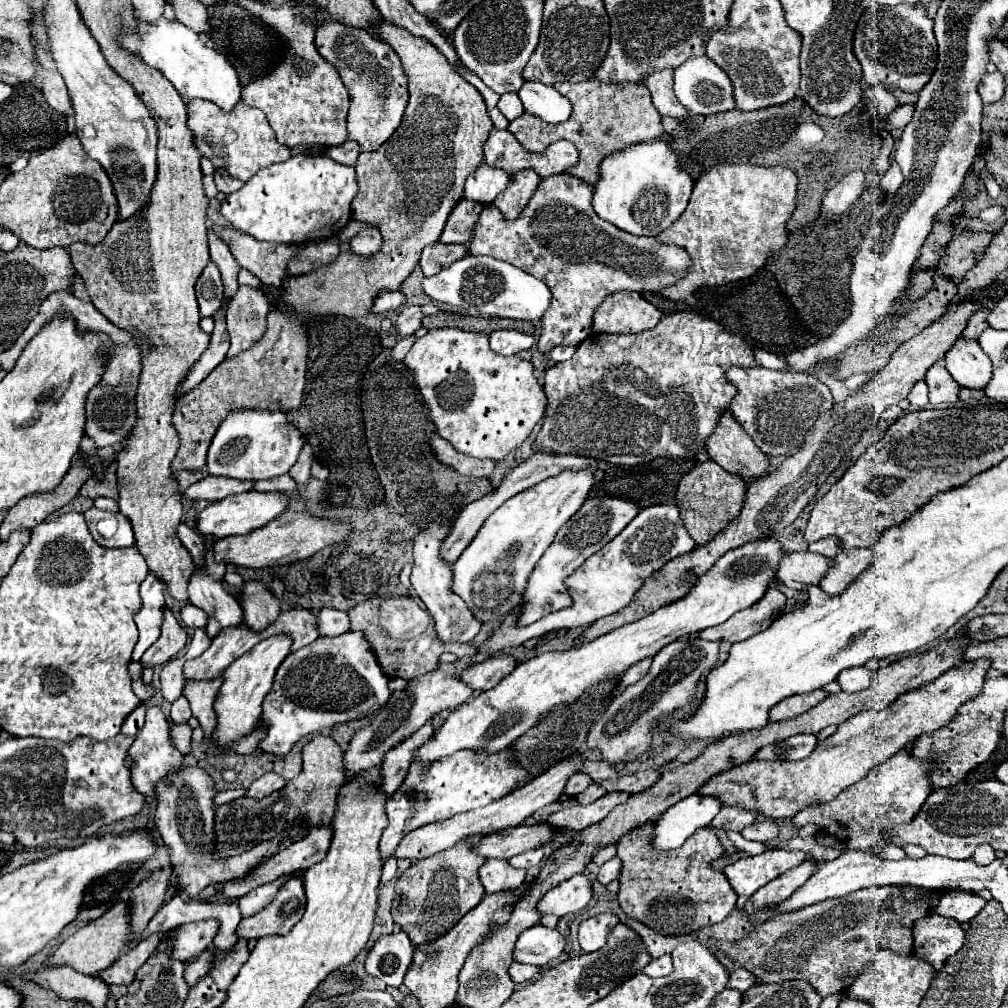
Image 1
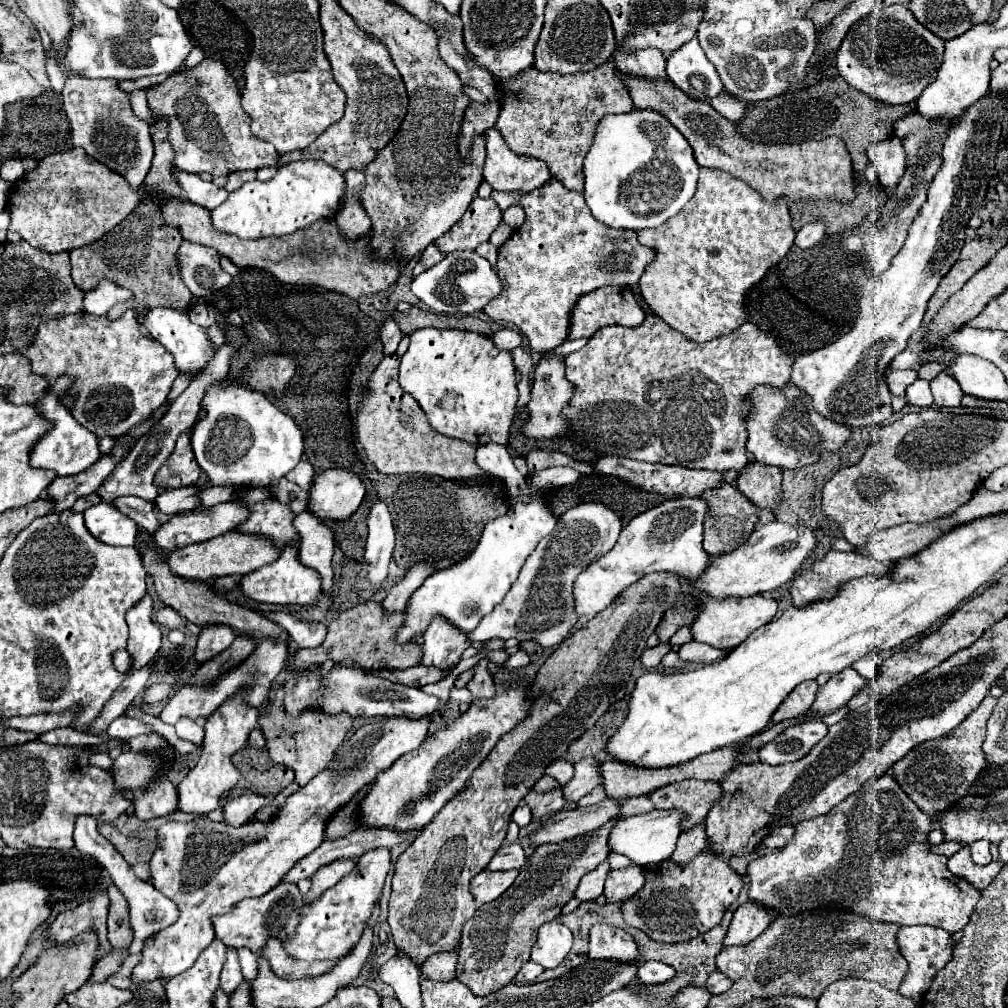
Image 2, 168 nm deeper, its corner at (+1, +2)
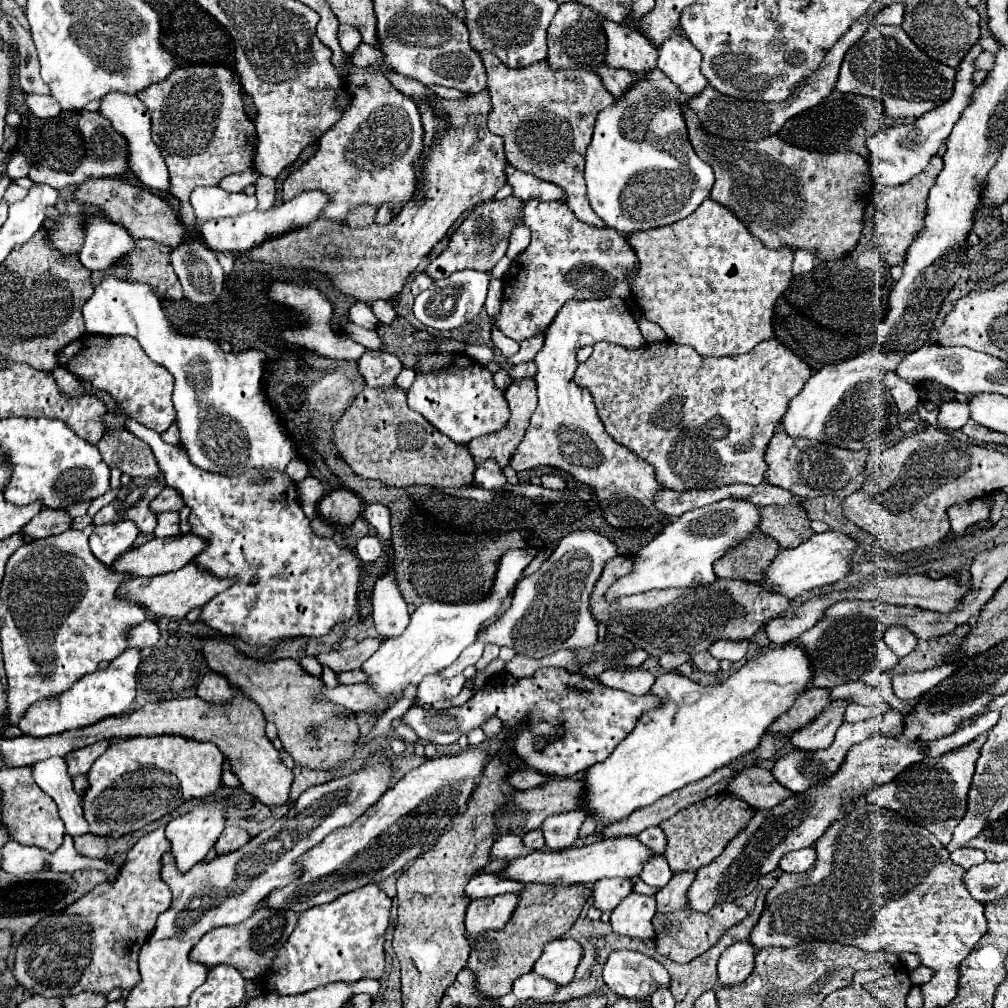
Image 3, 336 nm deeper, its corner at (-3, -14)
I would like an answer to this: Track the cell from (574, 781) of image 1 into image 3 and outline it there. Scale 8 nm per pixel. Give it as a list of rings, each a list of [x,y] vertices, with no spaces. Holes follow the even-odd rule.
[[[533,830],[533,832],[527,832],[523,836],[523,844],[533,848],[533,850],[541,850],[545,846],[545,840],[541,840],[541,830]]]

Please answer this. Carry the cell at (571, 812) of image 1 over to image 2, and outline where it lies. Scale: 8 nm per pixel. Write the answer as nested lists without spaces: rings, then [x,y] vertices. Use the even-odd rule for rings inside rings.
[[[627,796],[627,798],[615,798],[619,804],[619,810],[623,816],[633,816],[633,814],[645,814],[651,812],[655,806],[647,800],[647,796]]]

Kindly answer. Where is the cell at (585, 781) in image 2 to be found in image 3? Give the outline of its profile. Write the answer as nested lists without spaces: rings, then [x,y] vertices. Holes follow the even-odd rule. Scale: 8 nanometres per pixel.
[[[579,810],[563,812],[563,814],[547,818],[541,824],[545,846],[553,852],[569,848],[577,840],[577,832],[579,832],[579,826],[583,824],[583,820],[585,820],[585,814]]]

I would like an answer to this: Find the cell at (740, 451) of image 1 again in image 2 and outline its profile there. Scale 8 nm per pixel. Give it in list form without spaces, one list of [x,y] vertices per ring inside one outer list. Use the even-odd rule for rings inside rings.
[[[751,460],[749,466],[739,470],[735,486],[757,508],[775,512],[775,508],[781,504],[781,470],[775,466]]]

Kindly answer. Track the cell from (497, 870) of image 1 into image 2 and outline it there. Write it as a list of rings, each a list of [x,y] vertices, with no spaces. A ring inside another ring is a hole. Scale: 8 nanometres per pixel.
[[[483,870],[471,880],[471,892],[477,902],[487,904],[499,898],[517,878],[517,870],[509,872],[493,872],[493,870]]]

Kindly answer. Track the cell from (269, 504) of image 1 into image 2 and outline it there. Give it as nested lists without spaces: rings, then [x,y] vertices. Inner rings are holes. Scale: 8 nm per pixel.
[[[223,502],[223,504],[215,504],[211,508],[197,508],[197,510],[189,510],[189,512],[181,512],[175,514],[169,522],[165,522],[157,532],[155,532],[155,544],[163,550],[177,550],[189,544],[197,544],[197,542],[205,542],[209,538],[217,538],[229,530],[235,530],[239,524],[243,524],[249,518],[251,510],[237,502]]]

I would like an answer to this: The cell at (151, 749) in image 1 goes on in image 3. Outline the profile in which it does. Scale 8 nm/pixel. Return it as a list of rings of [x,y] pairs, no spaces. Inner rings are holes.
[[[163,828],[143,836],[125,856],[125,862],[119,868],[117,880],[101,882],[89,894],[79,898],[77,902],[69,904],[61,912],[55,912],[43,920],[39,920],[27,936],[17,944],[15,952],[15,966],[13,976],[31,994],[39,994],[45,998],[57,996],[65,998],[79,992],[97,992],[109,994],[113,988],[131,990],[141,982],[139,976],[139,950],[149,940],[155,930],[155,920],[161,912],[171,906],[171,892],[169,886],[161,878],[161,858],[169,852],[169,840],[165,840]]]

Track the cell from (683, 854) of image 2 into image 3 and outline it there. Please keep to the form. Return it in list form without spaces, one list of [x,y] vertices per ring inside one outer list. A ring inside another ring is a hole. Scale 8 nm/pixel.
[[[681,872],[681,876],[673,876],[671,882],[655,894],[657,912],[677,912],[683,910],[685,904],[685,888],[689,888],[689,882],[693,882],[691,872]]]

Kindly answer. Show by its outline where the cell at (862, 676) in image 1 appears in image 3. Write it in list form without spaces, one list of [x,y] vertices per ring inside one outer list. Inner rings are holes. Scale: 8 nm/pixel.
[[[833,700],[813,724],[793,734],[791,738],[793,748],[801,752],[815,752],[815,750],[829,748],[837,728],[843,724],[843,714],[845,714],[845,708],[841,708],[841,700],[839,702]]]

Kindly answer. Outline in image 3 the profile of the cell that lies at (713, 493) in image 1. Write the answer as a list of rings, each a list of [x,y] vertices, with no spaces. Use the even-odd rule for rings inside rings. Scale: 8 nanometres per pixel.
[[[757,532],[753,540],[747,540],[741,548],[727,552],[727,556],[719,560],[715,566],[715,576],[761,582],[767,566],[777,558],[777,550],[779,544],[773,538]]]

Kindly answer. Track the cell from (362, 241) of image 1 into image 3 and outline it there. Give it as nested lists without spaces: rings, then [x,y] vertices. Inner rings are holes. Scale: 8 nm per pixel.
[[[367,204],[365,206],[361,206],[361,208],[355,208],[349,216],[347,216],[347,224],[351,226],[351,228],[359,228],[359,226],[367,226],[367,224],[371,224],[373,220],[375,220],[375,208],[369,208]]]

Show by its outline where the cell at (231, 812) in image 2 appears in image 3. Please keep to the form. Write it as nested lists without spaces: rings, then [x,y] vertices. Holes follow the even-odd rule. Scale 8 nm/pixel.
[[[225,826],[223,834],[219,836],[219,840],[215,842],[215,854],[221,856],[221,854],[229,854],[229,852],[235,852],[239,850],[241,846],[245,846],[249,842],[249,834],[241,828],[235,828],[235,826]]]

